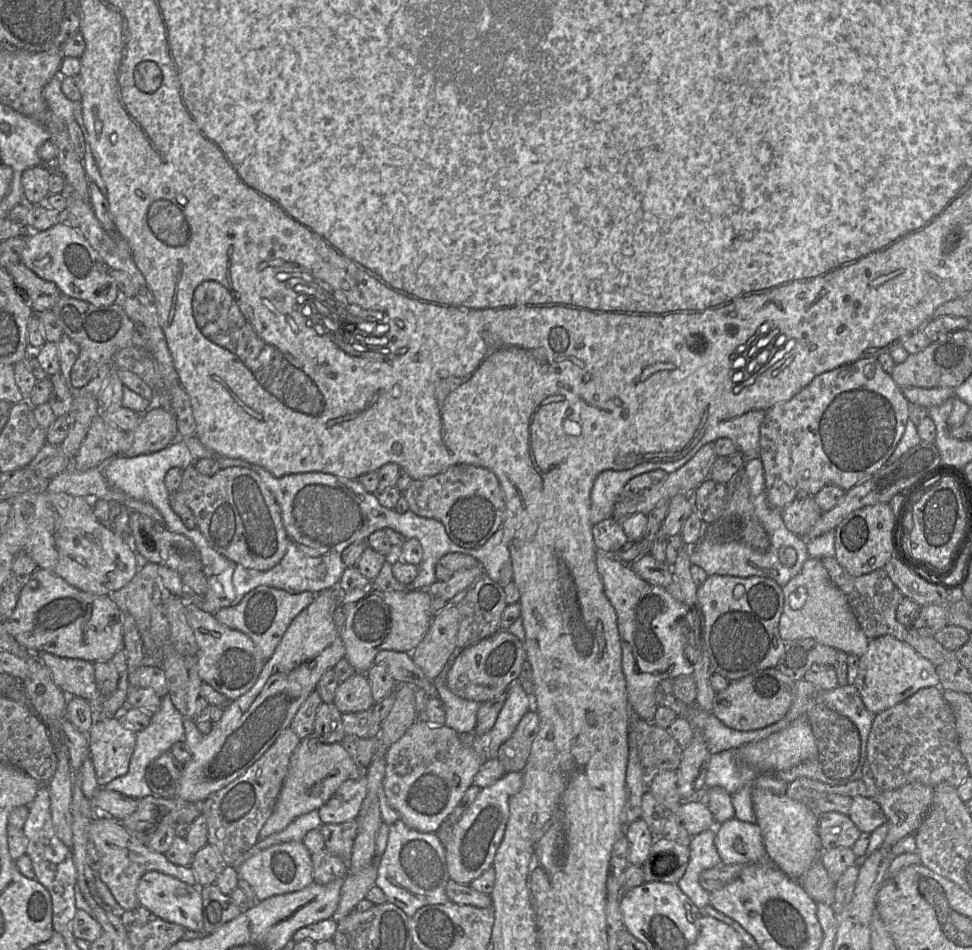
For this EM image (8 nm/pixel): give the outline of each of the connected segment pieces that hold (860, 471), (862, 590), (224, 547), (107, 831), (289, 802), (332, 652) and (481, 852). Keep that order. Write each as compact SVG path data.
M877 358L861 359L816 376L791 399L767 410L760 425L758 458L761 460L764 469L765 493L768 505L781 511L795 500L814 497L825 486L837 486L844 491L848 491L872 476L885 466L886 461L896 449L909 420L909 410L910 402L903 395L902 389L896 384L892 376L883 370Z
M834 557L821 558L823 566L829 573L831 581L846 595L848 604L865 635L875 639L891 635L911 646L917 653L929 660L935 667L948 659L948 650L931 635L920 635L912 628L906 628L896 619L896 609L904 598L891 581L884 569L854 577L849 575Z
M195 464L183 470L180 487L176 491L192 510L197 527L208 545L218 554L247 568L267 571L276 566L287 550L287 535L281 509L274 495L255 471L240 466L220 469L214 475L201 474Z
M111 818L92 820L88 826L88 838L99 854L97 876L105 883L123 910L132 910L139 906L136 889L140 878L146 872L158 871L191 886L197 884L195 874L190 866L175 865L164 854L152 851L147 845L136 841L117 820Z
M313 733L301 740L293 752L275 808L258 834L258 840L285 829L297 817L318 810L356 768L341 743L323 743Z
M334 587L315 594L311 604L302 610L289 625L275 652L265 662L254 686L236 700L229 701L221 719L214 724L208 734L199 732L194 719L184 718L184 741L191 752L191 759L182 767L181 778L174 798L192 803L202 803L212 793L241 776L265 753L277 737L289 728L298 709L310 693L316 689L322 675L345 657L345 646L333 619L341 593L339 588Z
M522 772L505 773L494 784L482 788L456 822L451 837L445 844L447 868L451 880L460 884L470 884L493 867L510 816L509 800L521 789L522 784Z

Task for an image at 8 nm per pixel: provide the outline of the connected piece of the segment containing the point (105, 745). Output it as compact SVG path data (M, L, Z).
M96 714L96 720L86 735L89 757L100 787L128 771L136 732L120 716L107 718Z

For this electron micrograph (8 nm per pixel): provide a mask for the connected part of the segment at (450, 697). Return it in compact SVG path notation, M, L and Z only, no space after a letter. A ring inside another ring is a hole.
M456 650L440 674L433 680L438 691L438 697L444 705L445 725L458 734L474 732L477 720L477 711L481 704L475 701L460 698L453 694L446 685L446 676L459 654Z

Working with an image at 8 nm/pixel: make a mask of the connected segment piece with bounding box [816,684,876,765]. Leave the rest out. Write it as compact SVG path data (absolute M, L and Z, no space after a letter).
M846 684L830 691L819 690L816 701L853 722L861 740L860 765L864 765L867 758L868 737L876 715L865 707L856 686Z

